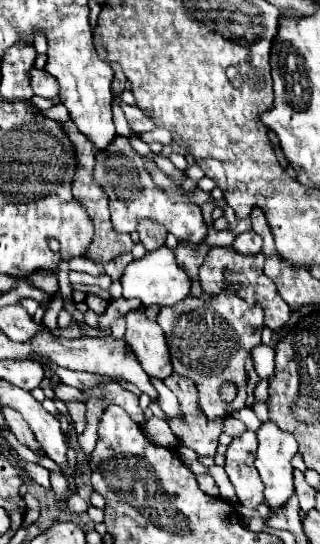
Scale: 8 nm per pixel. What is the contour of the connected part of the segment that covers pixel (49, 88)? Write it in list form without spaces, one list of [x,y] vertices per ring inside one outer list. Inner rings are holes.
[[[34,68],[34,70],[30,72],[30,76],[32,76],[30,86],[32,86],[32,92],[34,92],[36,96],[56,100],[56,80],[54,80],[46,70]]]

